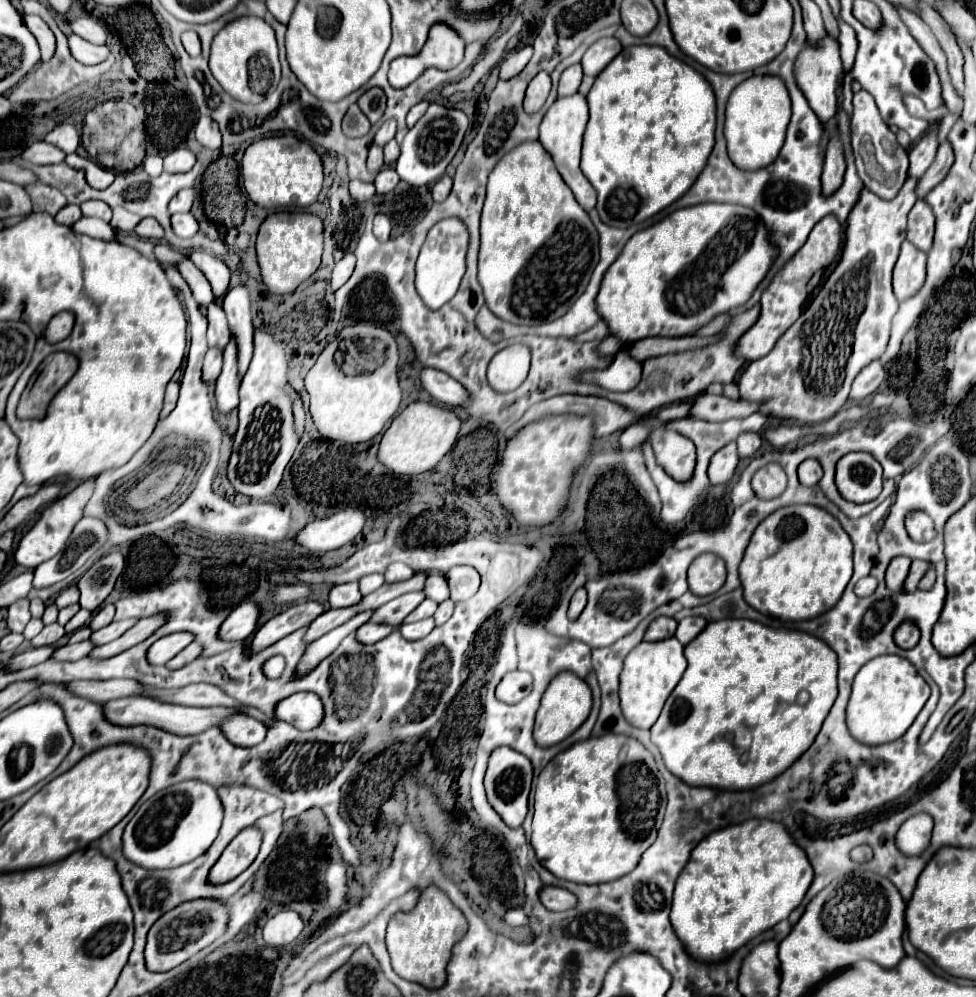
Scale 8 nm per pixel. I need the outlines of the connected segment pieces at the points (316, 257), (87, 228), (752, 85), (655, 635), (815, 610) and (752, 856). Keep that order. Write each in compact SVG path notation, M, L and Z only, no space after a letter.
M279 211L267 215L257 235L257 259L263 283L271 293L293 293L321 265L323 253L323 221L311 213Z
M83 217L79 219L75 225L73 225L73 231L75 233L81 233L81 235L89 235L89 237L95 237L95 239L103 239L103 241L111 241L115 231L109 223L105 223L103 219L95 219L95 217Z
M753 75L739 83L725 111L725 139L731 161L747 171L771 165L785 141L785 131L791 119L791 99L783 81L775 75Z
M657 617L645 631L645 641L663 641L675 635L677 621L673 617Z
M785 505L765 517L739 565L745 601L781 621L813 619L829 611L853 575L853 543L841 523L821 507Z
M749 819L709 833L693 849L675 885L671 923L695 959L721 961L749 939L787 919L801 905L811 881L811 863L785 825Z

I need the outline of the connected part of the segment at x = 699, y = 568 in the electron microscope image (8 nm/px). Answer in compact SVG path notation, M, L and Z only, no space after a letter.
M703 553L689 567L689 589L695 595L711 595L723 587L725 577L725 561L715 553Z

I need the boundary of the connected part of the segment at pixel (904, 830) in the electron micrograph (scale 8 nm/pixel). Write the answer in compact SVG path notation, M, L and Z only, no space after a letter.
M917 813L901 825L897 833L897 847L905 855L919 855L929 845L931 831L933 831L933 817L929 817L929 813Z

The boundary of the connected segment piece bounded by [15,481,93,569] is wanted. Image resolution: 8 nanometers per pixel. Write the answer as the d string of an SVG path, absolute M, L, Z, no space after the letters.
M85 481L83 485L79 485L75 491L71 491L69 495L57 499L55 503L51 503L43 513L41 513L41 519L33 525L33 529L21 539L19 543L19 549L15 551L15 561L23 567L37 567L41 565L43 561L55 557L63 547L65 547L65 541L69 539L75 523L83 517L83 507L85 503L89 501L93 493L93 481Z

